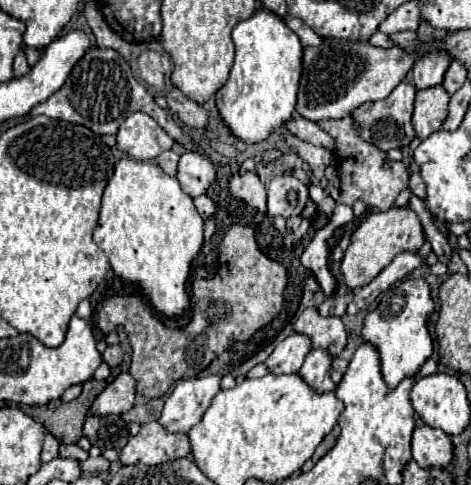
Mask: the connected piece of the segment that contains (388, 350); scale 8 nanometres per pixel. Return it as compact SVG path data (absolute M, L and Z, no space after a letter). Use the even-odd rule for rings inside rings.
M403 279L397 281L393 287L389 287L383 295L381 301L377 305L375 311L371 311L365 317L365 325L363 325L363 339L371 341L381 355L381 369L383 369L383 377L387 381L387 385L395 387L403 377L415 377L421 369L421 365L431 357L433 353L433 339L429 333L429 319L431 313L435 313L435 301L431 297L431 287L425 279Z

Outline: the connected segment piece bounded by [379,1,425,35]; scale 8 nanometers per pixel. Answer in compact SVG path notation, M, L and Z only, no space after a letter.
M409 1L407 5L401 5L399 9L395 9L395 13L391 13L391 17L387 17L387 21L383 21L383 25L379 25L379 31L393 35L399 31L417 29L421 23L425 23L423 13L421 13L421 3Z

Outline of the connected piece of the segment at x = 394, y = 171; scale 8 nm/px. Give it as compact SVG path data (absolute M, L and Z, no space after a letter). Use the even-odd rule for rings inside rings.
M343 117L339 121L321 121L319 127L329 133L335 141L333 149L333 167L341 181L341 191L337 203L353 205L355 201L363 201L367 207L375 211L385 211L395 205L397 195L409 185L409 169L403 161L391 161L385 151L361 139L359 125L351 117Z

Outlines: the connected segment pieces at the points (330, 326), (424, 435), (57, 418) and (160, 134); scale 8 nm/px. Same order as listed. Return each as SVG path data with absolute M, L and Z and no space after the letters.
M315 307L305 309L293 327L297 333L309 335L313 347L325 347L331 355L339 355L347 345L347 333L341 317L323 317Z
M429 425L415 427L411 449L413 449L413 459L417 461L419 467L449 465L453 457L453 445L451 445L449 435Z
M109 377L105 381L89 379L87 383L83 383L83 391L77 399L69 401L69 403L61 403L53 411L53 417L49 413L49 417L43 421L47 431L53 433L61 443L77 443L83 437L83 421L87 417L91 403L111 383L111 379L113 377Z
M141 111L127 117L127 121L117 131L117 147L119 147L119 151L127 153L133 159L149 159L151 161L157 155L161 155L163 151L173 149L173 145L175 145L175 139L165 129L161 129L159 123L153 117L149 117L147 113L141 113Z

